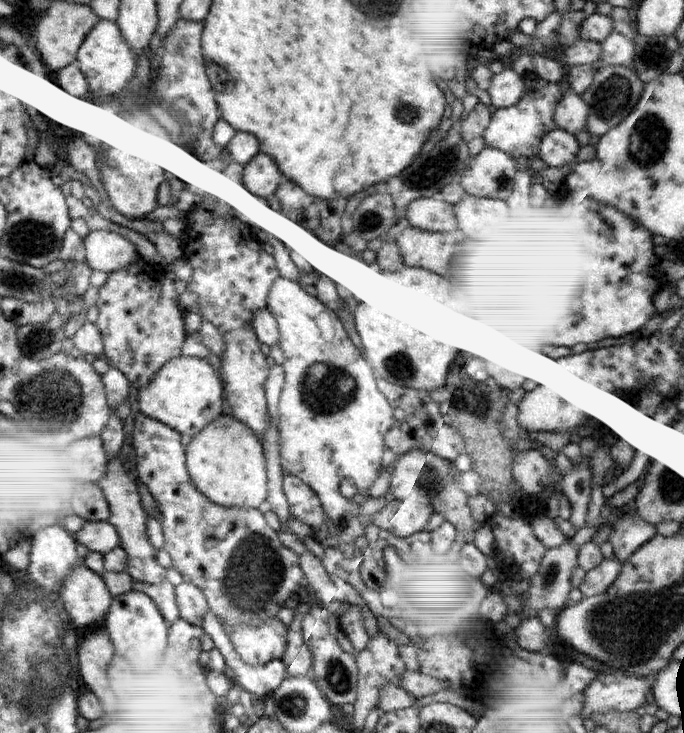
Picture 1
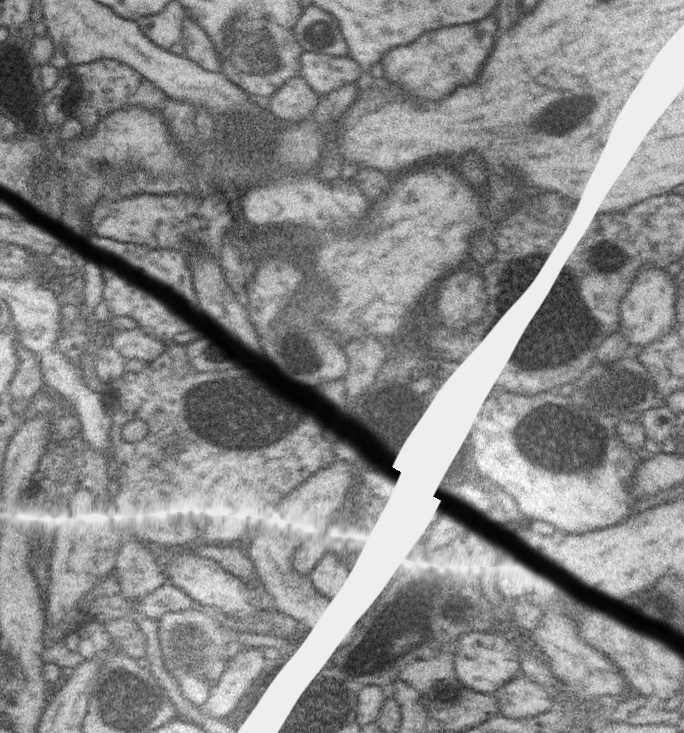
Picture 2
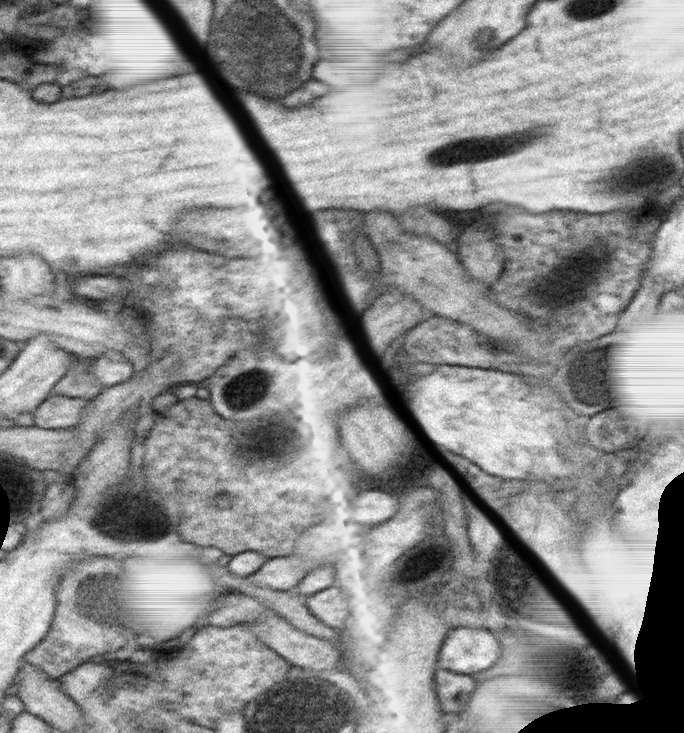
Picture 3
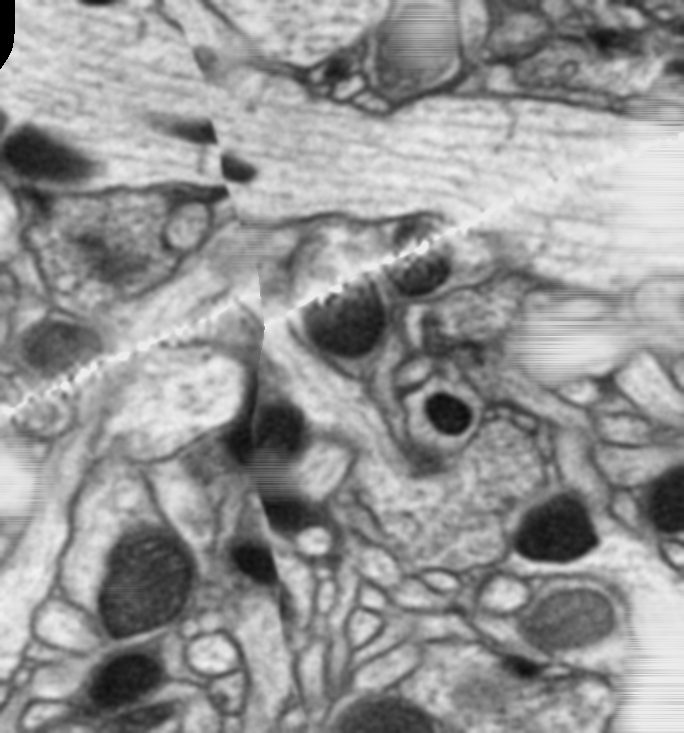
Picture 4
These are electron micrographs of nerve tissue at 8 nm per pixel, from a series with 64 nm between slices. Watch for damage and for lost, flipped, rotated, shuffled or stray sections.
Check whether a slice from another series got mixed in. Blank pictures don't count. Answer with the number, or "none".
1

